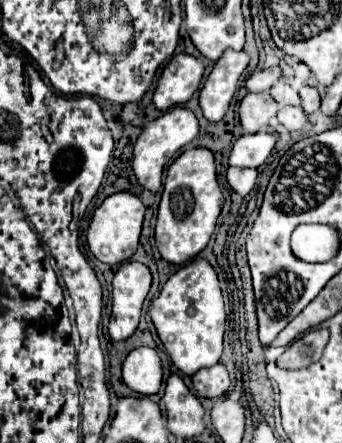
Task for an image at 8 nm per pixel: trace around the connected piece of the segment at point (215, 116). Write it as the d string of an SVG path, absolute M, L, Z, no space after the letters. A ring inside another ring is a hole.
M225 50L223 56L213 66L199 92L199 104L209 122L219 122L237 92L237 82L249 64L249 54L245 50Z

